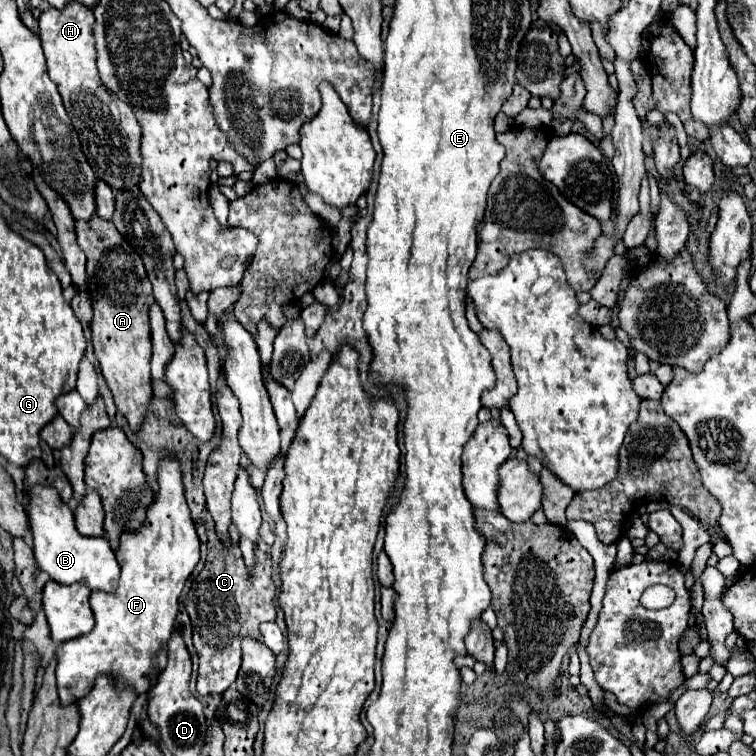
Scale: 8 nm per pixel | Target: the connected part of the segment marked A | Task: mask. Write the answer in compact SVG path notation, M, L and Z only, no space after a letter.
M95 216L91 222L77 224L77 244L87 256L87 292L93 304L93 346L107 386L113 392L117 410L127 418L133 432L141 430L149 410L151 388L151 326L149 306L155 302L141 256L115 230L113 222Z

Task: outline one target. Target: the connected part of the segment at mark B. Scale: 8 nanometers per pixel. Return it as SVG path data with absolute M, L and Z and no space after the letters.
M35 486L35 490L31 490L29 494L29 524L33 530L33 552L35 552L35 560L39 570L47 572L51 576L51 580L59 582L59 584L75 584L75 582L83 582L89 590L103 590L103 592L115 592L117 584L119 584L119 564L115 560L115 552L111 550L109 542L105 538L87 538L81 536L75 530L75 522L73 522L73 512L69 510L69 506L65 502L61 502L59 494L55 488L51 486Z

